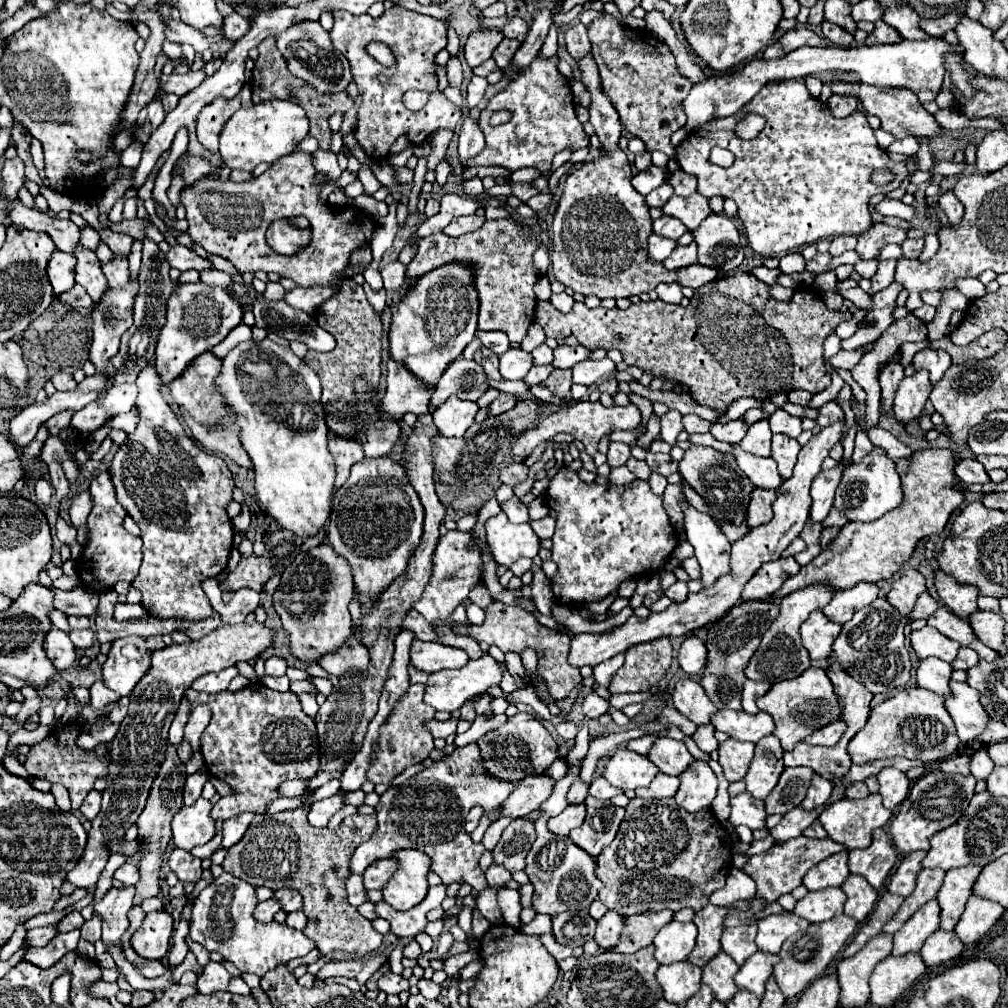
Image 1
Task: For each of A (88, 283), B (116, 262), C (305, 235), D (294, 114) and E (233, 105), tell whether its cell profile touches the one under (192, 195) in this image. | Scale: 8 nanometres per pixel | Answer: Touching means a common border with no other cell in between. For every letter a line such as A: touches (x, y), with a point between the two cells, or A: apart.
A: apart
B: apart
C: touches (275, 248)
D: touches (283, 156)
E: apart

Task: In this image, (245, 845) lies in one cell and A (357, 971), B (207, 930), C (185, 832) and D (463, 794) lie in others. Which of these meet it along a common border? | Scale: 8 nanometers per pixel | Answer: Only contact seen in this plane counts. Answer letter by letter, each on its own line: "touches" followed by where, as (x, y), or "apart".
A: touches (360, 956)
B: touches (241, 878)
C: apart
D: touches (362, 843)

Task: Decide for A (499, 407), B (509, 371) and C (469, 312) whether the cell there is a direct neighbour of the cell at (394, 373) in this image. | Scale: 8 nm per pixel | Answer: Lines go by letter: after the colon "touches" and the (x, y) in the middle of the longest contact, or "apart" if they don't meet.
A: apart
B: apart
C: touches (411, 372)

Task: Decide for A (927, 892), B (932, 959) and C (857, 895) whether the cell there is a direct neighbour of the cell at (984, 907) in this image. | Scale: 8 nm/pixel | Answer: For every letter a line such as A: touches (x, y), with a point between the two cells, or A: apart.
A: apart
B: touches (959, 937)
C: apart

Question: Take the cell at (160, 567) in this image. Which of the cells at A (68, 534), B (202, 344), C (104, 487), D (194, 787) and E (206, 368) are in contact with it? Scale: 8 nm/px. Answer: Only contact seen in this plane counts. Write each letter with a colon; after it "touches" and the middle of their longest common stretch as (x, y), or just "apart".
A: apart
B: touches (158, 374)
C: touches (115, 493)
D: apart
E: touches (206, 449)

